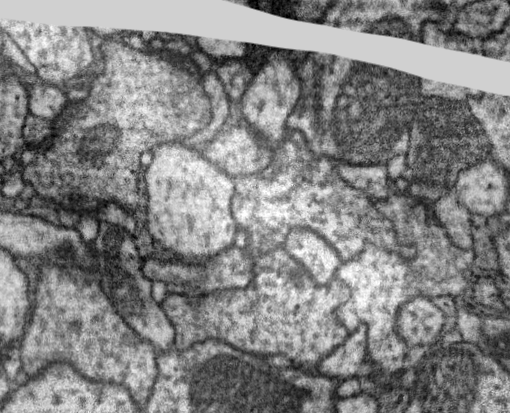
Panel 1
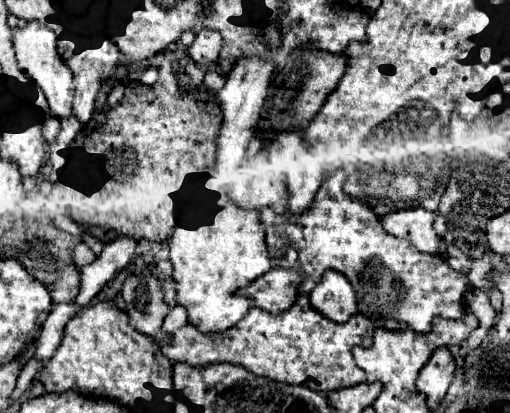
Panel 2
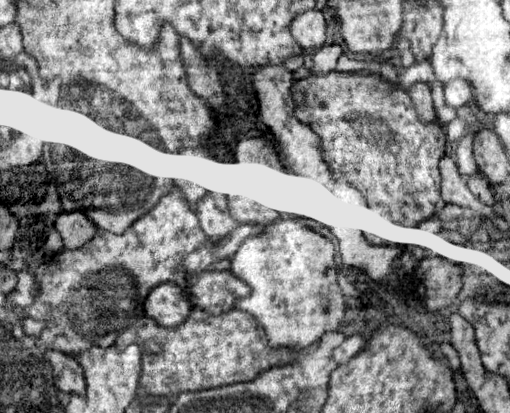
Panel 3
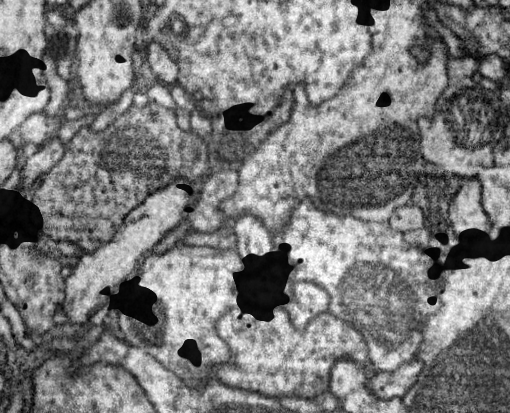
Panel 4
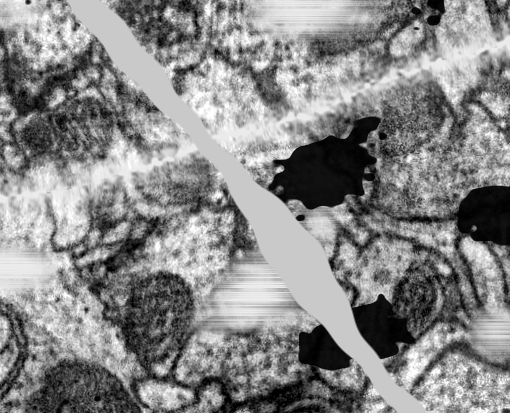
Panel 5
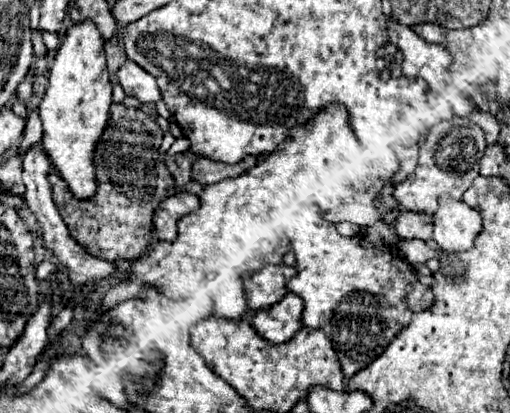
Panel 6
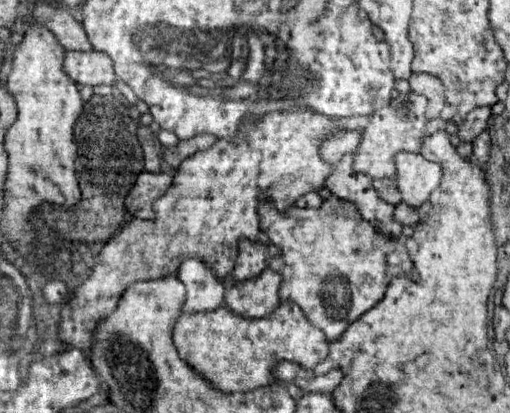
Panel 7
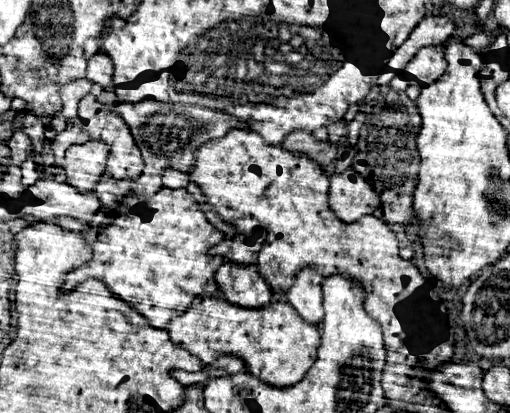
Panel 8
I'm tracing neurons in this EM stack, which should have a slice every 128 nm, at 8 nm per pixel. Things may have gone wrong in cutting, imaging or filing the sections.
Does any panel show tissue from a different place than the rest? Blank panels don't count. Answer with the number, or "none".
none

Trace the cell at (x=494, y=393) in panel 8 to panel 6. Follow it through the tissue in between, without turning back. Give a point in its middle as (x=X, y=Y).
(x=19, y=363)

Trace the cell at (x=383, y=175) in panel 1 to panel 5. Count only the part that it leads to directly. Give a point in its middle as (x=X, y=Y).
(x=118, y=234)

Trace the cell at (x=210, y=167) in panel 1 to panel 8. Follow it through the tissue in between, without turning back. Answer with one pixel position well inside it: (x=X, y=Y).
(x=343, y=387)

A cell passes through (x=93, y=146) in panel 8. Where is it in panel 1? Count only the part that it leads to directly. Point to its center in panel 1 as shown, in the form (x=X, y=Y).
(x=486, y=189)

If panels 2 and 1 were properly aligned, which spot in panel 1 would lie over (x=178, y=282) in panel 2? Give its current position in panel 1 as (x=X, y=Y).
(x=148, y=263)

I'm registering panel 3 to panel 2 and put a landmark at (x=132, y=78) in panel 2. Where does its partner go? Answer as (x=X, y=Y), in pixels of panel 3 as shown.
(x=371, y=56)

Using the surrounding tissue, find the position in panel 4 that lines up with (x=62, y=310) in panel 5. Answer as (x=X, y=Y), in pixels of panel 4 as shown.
(x=478, y=295)

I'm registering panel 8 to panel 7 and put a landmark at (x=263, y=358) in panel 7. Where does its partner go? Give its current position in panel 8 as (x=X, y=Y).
(x=234, y=349)

